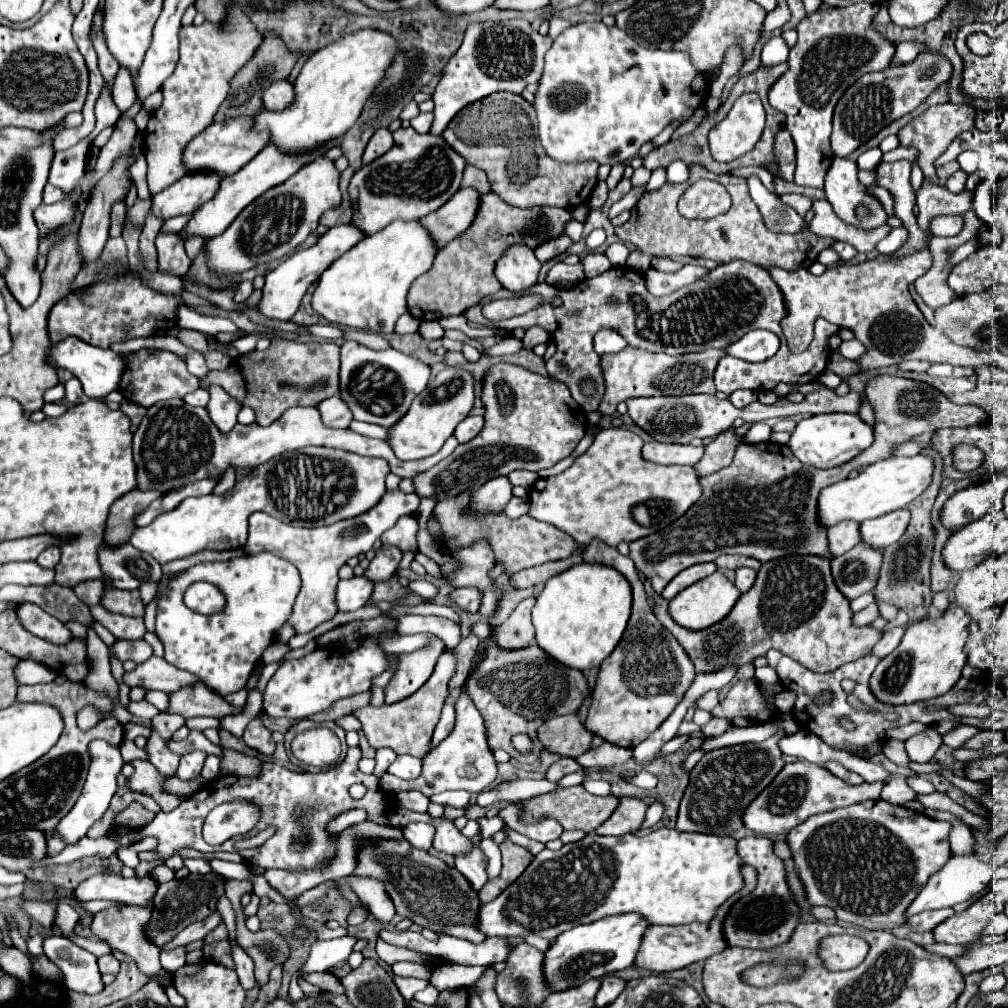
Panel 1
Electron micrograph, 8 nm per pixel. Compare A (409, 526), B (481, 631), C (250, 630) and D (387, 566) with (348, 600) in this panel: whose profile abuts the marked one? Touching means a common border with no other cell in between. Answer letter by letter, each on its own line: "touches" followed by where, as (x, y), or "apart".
A: apart
B: apart
C: apart
D: touches (368, 579)

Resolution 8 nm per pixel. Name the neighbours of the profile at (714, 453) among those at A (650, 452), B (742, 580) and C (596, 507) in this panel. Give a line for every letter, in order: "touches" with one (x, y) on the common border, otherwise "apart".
A: touches (700, 458)
B: apart
C: touches (695, 472)

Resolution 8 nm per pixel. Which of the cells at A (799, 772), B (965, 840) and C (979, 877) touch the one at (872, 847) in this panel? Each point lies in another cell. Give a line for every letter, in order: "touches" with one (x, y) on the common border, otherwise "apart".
A: touches (830, 810)
B: touches (949, 839)
C: touches (924, 886)

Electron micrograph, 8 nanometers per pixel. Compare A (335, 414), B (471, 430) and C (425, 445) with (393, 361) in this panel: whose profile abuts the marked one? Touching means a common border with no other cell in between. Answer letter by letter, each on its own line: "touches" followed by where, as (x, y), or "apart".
A: touches (346, 405)
B: apart
C: touches (411, 401)

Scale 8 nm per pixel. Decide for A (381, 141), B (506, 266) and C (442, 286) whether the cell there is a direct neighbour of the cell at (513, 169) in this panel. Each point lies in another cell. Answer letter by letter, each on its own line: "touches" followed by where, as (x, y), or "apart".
A: apart
B: apart
C: touches (527, 207)

